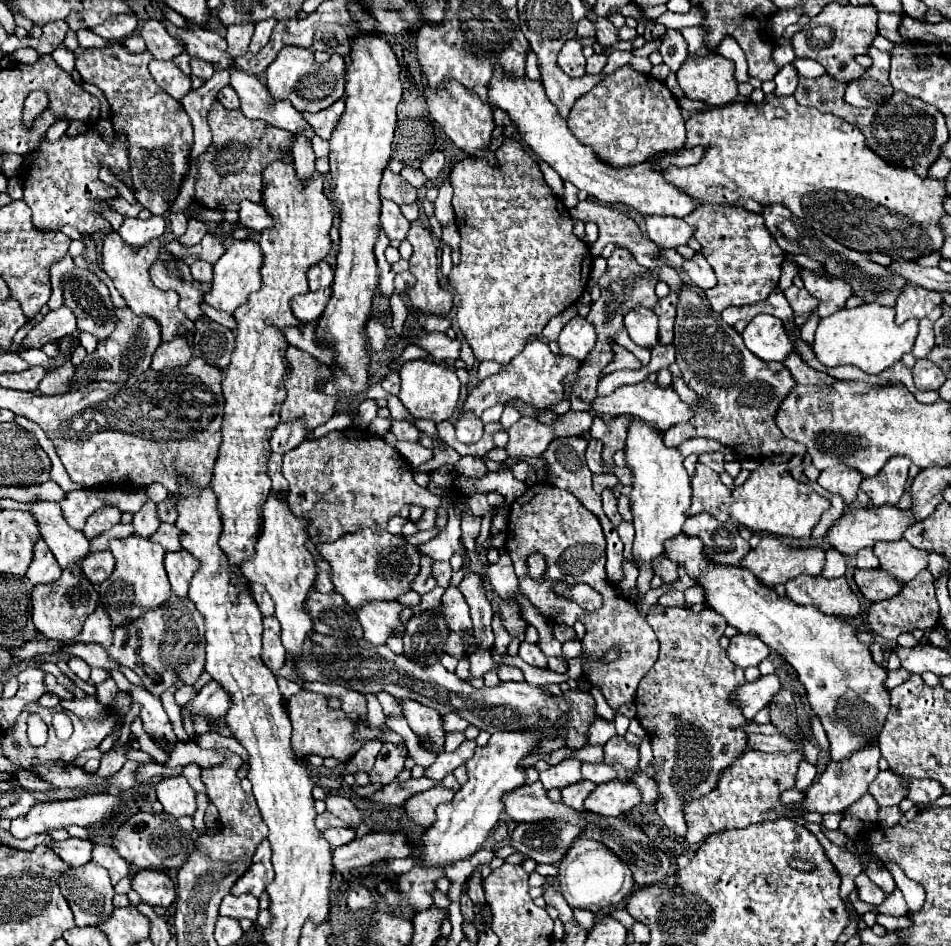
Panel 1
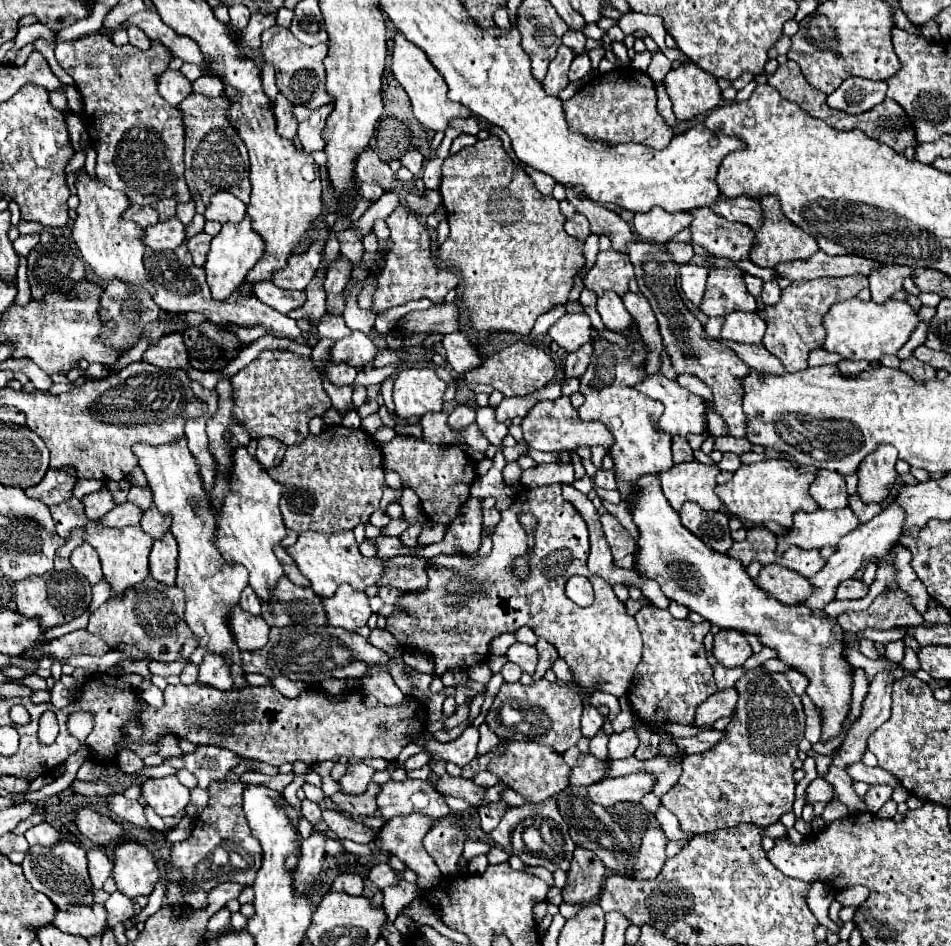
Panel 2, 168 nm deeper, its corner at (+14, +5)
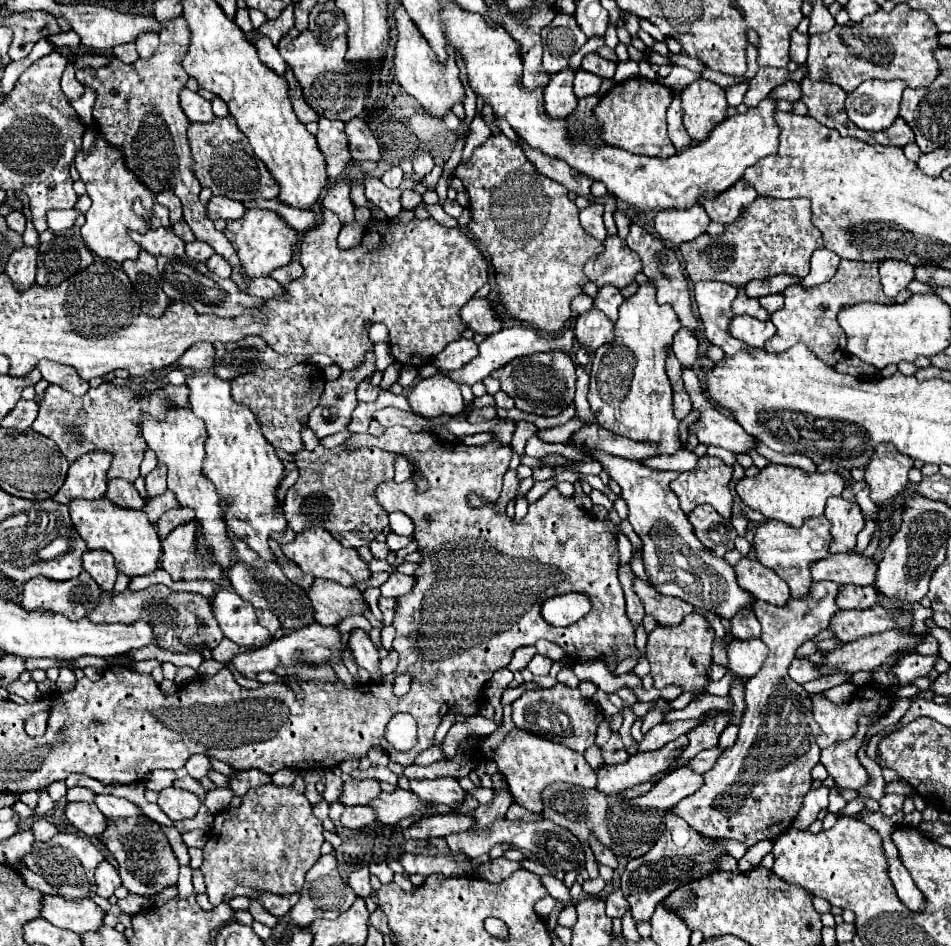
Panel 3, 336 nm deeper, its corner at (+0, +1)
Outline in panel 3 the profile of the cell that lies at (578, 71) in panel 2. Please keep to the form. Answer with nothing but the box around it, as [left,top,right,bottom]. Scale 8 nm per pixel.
[574,68,602,98]

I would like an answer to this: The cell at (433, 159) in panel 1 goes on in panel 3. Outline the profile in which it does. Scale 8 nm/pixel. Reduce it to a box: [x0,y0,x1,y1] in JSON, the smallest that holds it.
[412,154,434,180]

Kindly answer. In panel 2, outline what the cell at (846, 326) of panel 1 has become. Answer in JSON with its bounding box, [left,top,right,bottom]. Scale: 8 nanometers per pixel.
[824,298,920,362]

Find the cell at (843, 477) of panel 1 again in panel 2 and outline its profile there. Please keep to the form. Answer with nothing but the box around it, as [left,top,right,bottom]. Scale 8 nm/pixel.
[810,470,848,510]

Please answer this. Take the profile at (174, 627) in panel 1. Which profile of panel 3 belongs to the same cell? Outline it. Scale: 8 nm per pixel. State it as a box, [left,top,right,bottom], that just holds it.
[90,584,224,652]

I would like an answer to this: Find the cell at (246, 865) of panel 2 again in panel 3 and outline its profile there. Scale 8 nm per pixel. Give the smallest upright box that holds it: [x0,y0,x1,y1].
[200,784,322,906]

